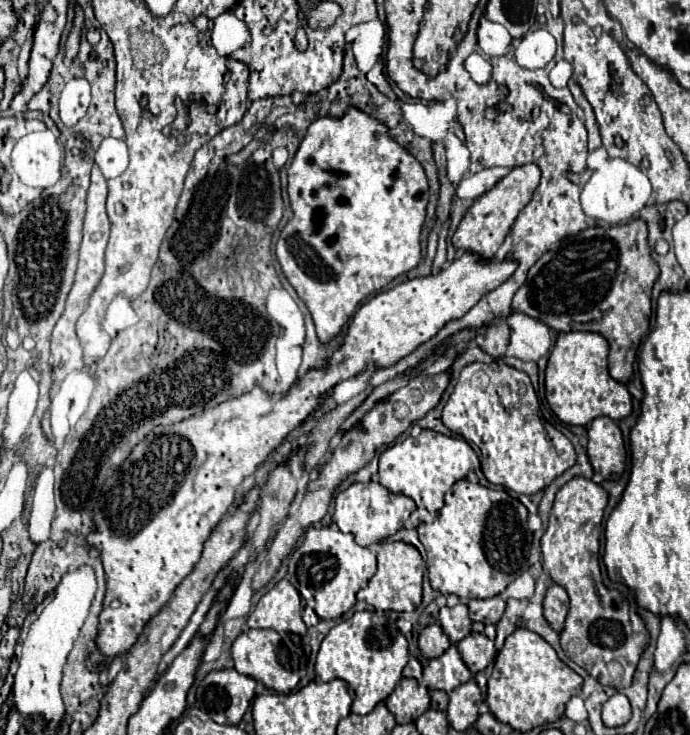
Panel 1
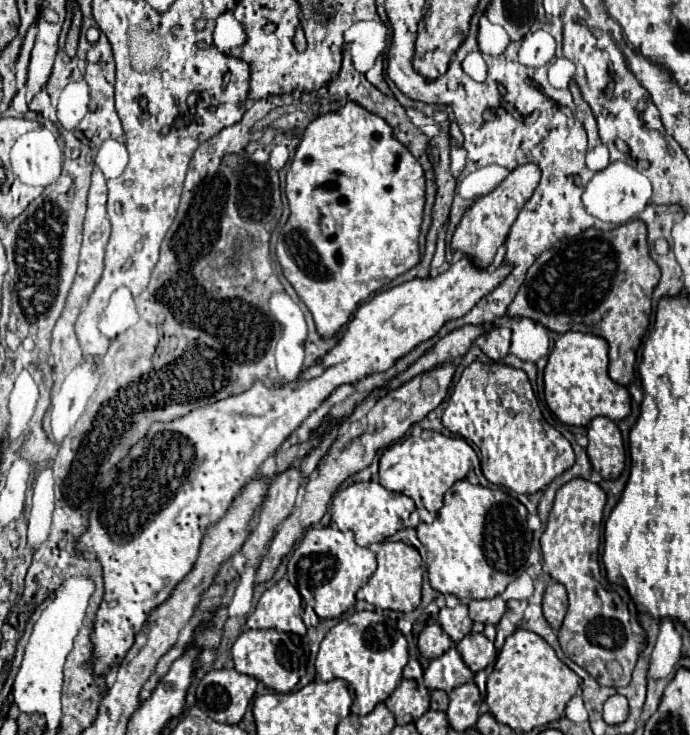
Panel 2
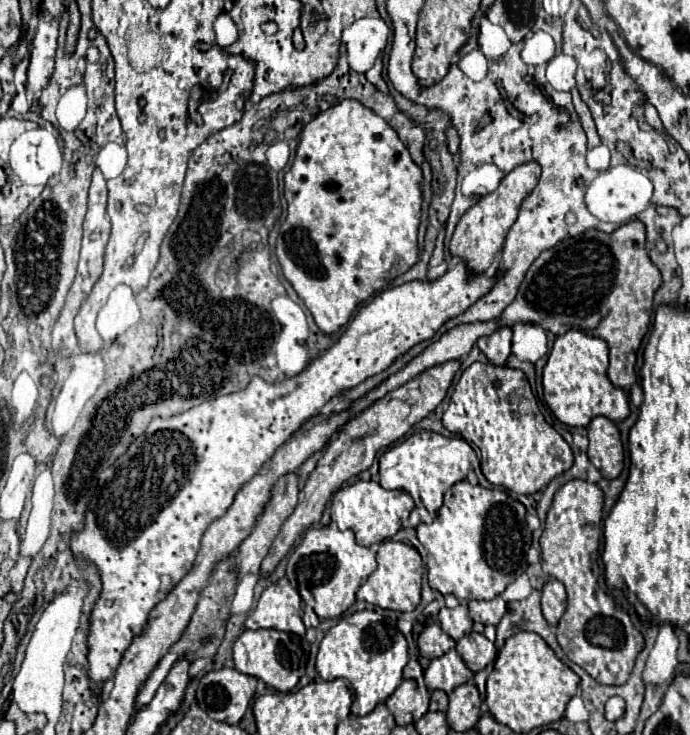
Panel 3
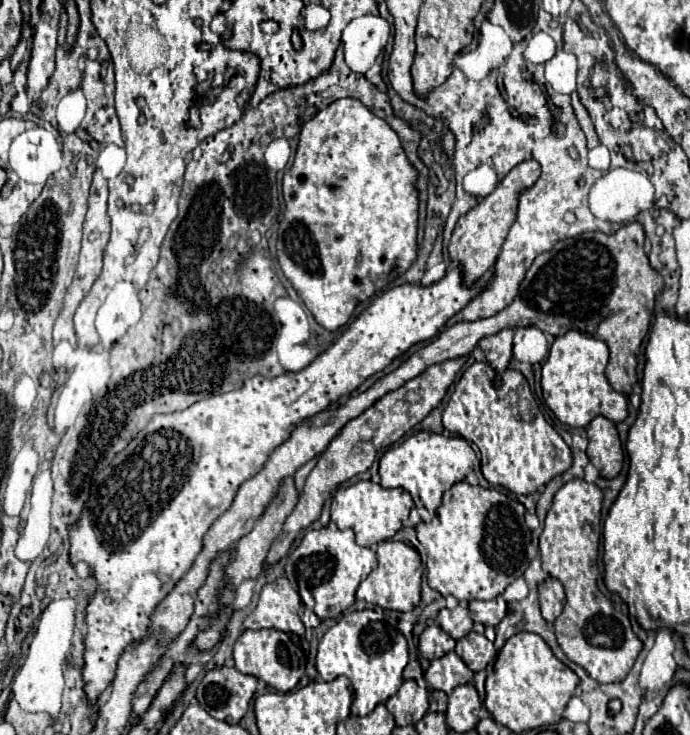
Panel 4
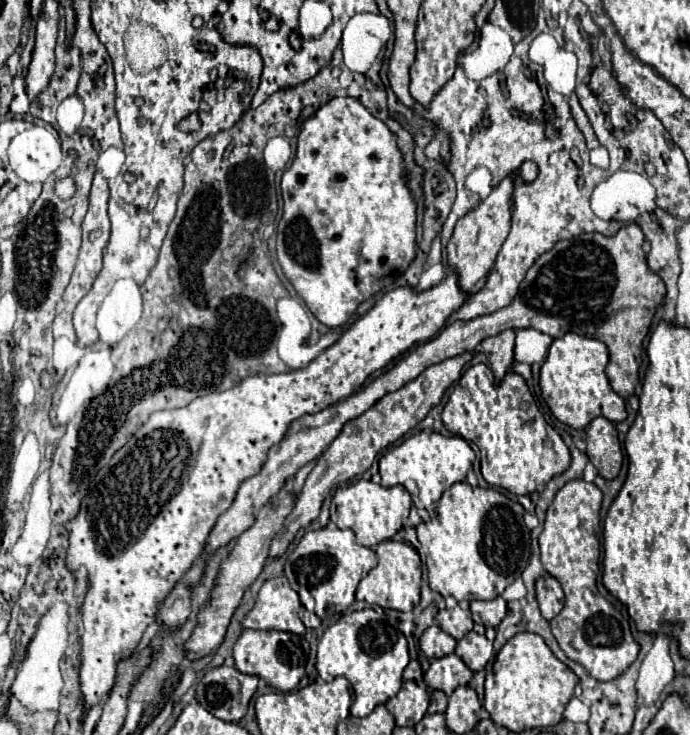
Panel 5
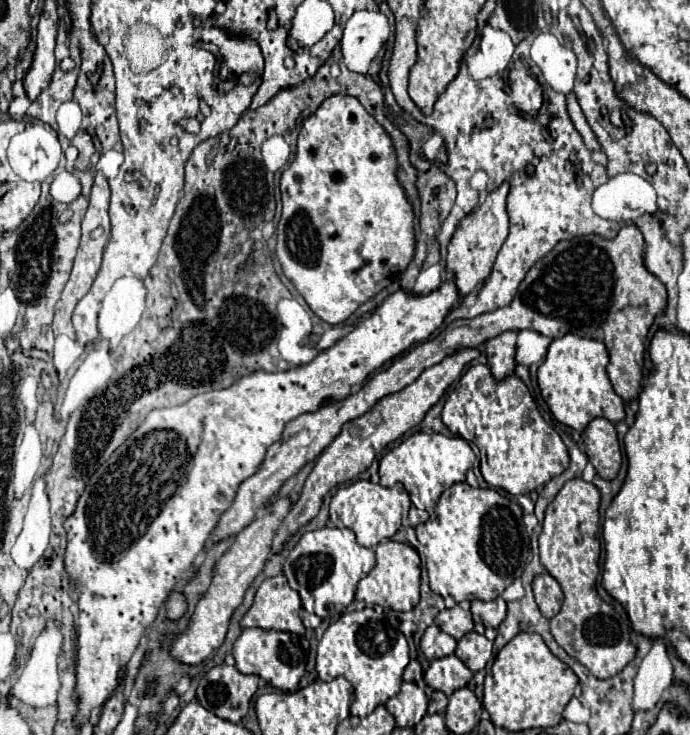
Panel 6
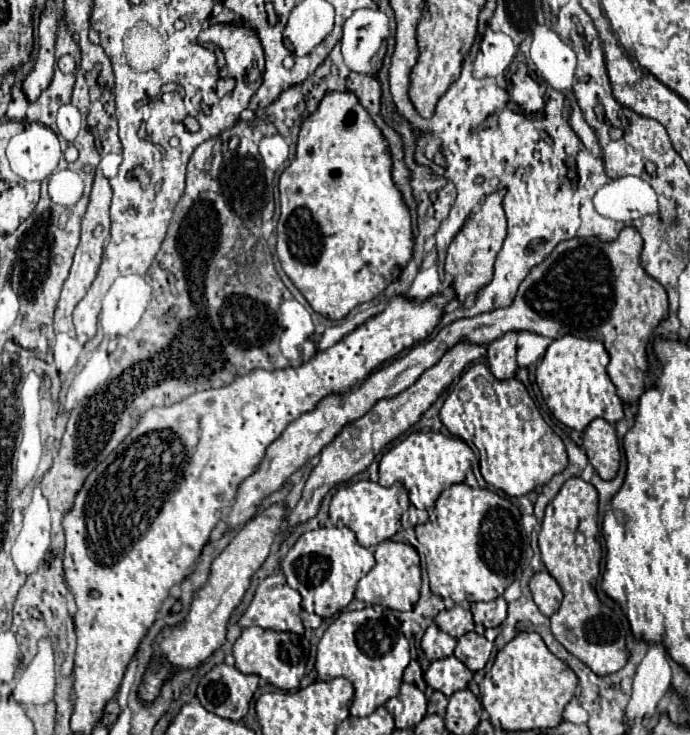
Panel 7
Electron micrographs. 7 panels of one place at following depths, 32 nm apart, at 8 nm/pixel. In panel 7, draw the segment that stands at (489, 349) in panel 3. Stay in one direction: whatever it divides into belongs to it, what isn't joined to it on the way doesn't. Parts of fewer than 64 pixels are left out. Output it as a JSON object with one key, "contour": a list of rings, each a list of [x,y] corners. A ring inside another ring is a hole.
{"contour":[[[508,332],[498,340],[492,340],[488,344],[488,366],[496,380],[508,380],[514,378],[518,372],[516,364],[516,332]]]}

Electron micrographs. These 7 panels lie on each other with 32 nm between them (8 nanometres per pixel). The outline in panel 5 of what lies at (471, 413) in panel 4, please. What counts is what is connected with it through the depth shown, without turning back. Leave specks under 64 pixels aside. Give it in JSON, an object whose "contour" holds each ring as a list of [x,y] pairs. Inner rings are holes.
{"contour":[[[486,364],[470,366],[452,390],[442,410],[442,422],[452,434],[478,446],[484,480],[512,494],[530,494],[570,466],[568,446],[546,424],[526,382],[516,372],[496,380]]]}

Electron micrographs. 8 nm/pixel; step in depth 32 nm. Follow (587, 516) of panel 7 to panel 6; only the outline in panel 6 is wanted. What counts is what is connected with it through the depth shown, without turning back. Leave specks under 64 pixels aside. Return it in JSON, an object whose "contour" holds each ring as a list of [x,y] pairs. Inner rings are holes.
{"contour":[[[582,478],[568,480],[556,494],[554,502],[546,508],[546,518],[540,532],[540,560],[544,568],[558,580],[564,592],[562,608],[550,618],[550,630],[556,642],[578,662],[582,662],[594,676],[610,678],[620,672],[632,658],[634,646],[630,644],[630,626],[620,624],[614,610],[604,604],[596,592],[600,575],[600,492],[594,484]]]}

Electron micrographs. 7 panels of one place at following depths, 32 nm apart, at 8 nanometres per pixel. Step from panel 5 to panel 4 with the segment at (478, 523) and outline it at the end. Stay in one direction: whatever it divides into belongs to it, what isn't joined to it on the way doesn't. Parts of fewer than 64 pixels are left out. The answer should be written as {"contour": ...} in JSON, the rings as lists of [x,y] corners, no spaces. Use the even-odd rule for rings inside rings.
{"contour":[[[456,482],[448,492],[444,492],[442,504],[438,508],[436,524],[418,524],[416,534],[423,546],[420,557],[426,569],[428,584],[442,596],[454,596],[458,600],[492,600],[506,590],[516,578],[520,578],[528,566],[526,548],[530,544],[530,530],[524,524],[524,506],[518,500],[494,488],[470,486],[468,482]]]}

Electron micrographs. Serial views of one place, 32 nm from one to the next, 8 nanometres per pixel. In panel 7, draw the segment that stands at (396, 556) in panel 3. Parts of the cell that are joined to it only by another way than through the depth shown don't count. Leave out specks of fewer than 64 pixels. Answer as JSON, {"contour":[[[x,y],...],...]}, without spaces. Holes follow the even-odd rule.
{"contour":[[[384,540],[374,550],[376,566],[358,580],[356,587],[356,600],[366,604],[380,604],[392,610],[409,611],[418,602],[420,596],[420,558],[418,552],[404,542]]]}

